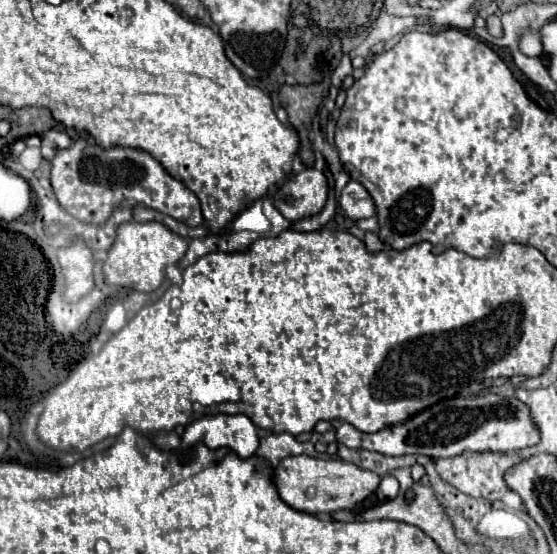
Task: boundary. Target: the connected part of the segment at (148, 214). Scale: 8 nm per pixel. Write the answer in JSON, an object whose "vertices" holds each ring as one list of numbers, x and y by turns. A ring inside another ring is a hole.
{"vertices":[[136,207,134,209,134,219,136,221,142,221,142,223,146,223,146,221,162,221,162,215,160,213,154,213,154,211,148,211,148,209,144,209,144,207]]}

